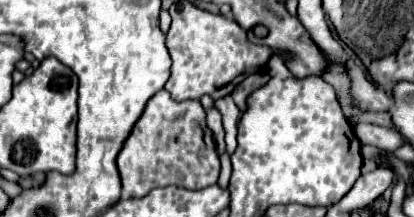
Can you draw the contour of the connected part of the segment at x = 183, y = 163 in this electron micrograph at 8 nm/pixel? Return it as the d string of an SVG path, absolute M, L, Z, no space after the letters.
M166 90L156 92L142 116L134 124L130 136L116 158L122 178L122 194L126 198L142 198L158 186L182 186L186 190L200 190L216 184L220 162L212 132L206 128L206 112L198 100L176 102Z

